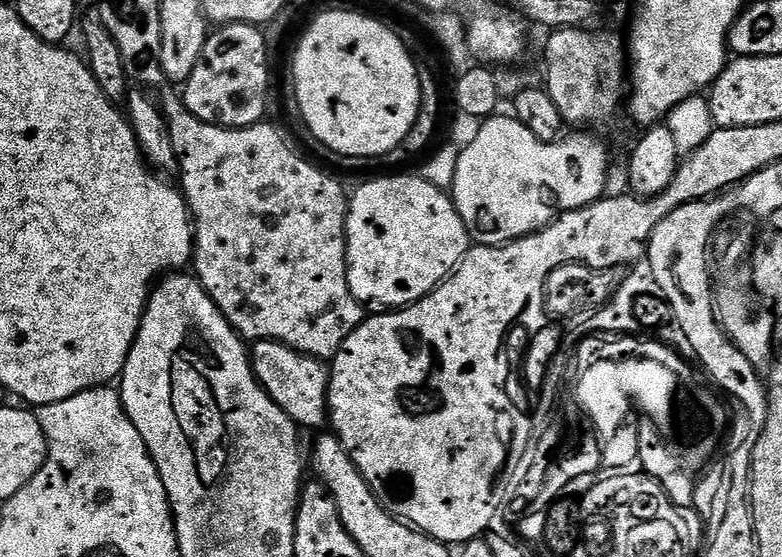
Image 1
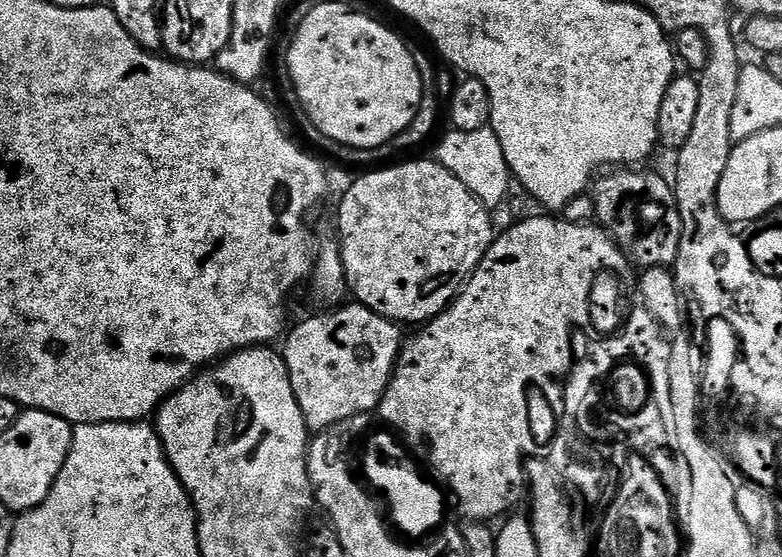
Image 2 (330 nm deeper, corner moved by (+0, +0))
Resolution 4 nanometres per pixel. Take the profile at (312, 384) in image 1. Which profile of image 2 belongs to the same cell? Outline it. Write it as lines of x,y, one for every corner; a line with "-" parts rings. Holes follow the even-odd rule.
345,303
335,310
324,310
321,316
312,316
309,320
302,321
293,332
291,329
287,333
283,341
285,344
284,348
282,347
282,355
290,374
290,386
294,386
294,398
298,398
298,406
302,410
306,426
316,434
335,428
344,420
374,413
384,397
384,391
392,381
396,361
400,359
401,325
395,320
387,320
386,317
380,316
365,304
351,303

